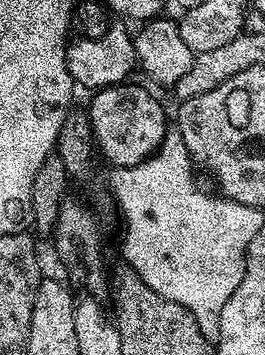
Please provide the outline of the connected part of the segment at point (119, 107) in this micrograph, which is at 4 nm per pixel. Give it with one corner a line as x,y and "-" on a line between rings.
125,81
111,87
102,87
91,96
92,104
86,107
88,120
92,122
92,137
96,141
96,150
101,156
112,162
113,168
133,167
146,161
156,153
162,145
164,135
170,129
170,119
164,116
164,107
144,87
139,87
133,81

